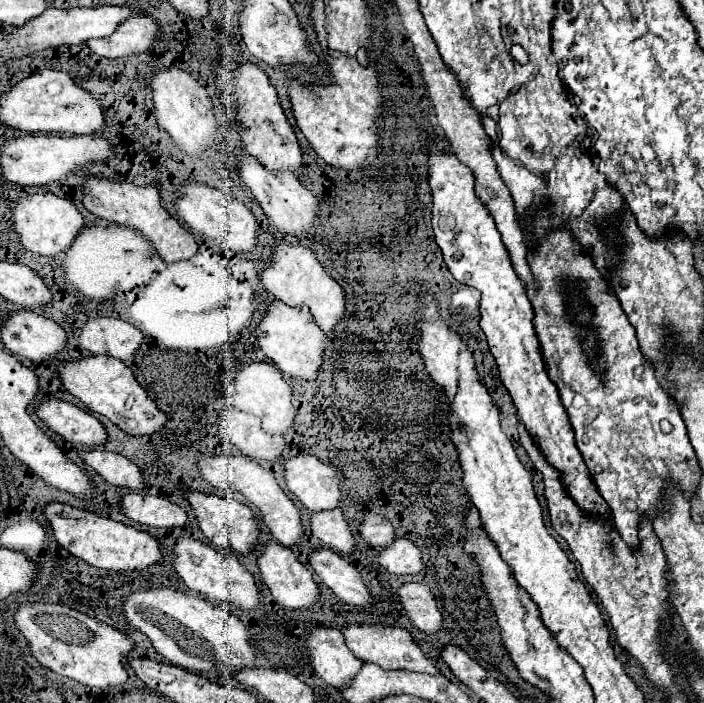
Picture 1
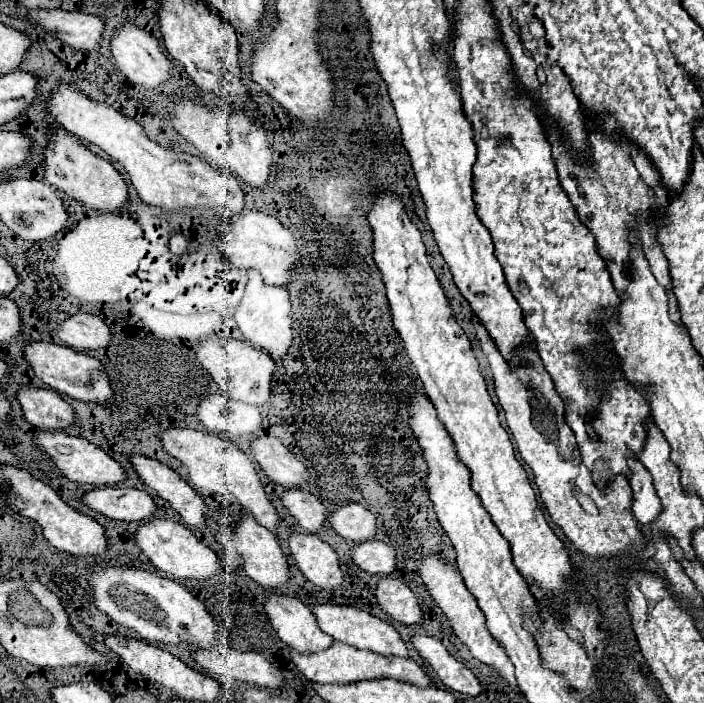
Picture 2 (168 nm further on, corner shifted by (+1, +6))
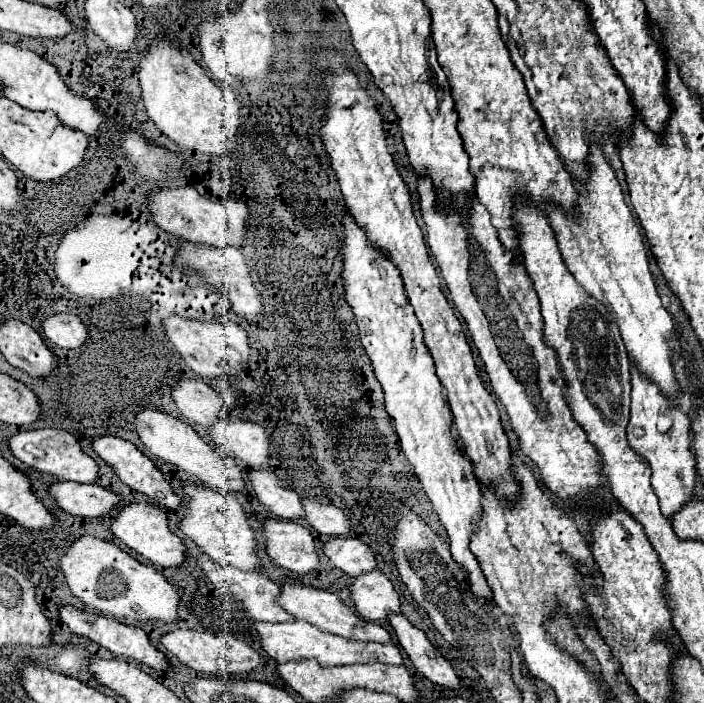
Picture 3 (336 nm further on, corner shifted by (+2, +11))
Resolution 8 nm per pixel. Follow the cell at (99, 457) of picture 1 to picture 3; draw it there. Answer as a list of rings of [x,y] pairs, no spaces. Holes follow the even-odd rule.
[[[31,429],[31,431],[21,431],[9,439],[9,449],[11,453],[23,461],[25,465],[41,471],[55,475],[65,481],[77,481],[77,483],[93,483],[97,477],[97,463],[85,455],[77,443],[77,439],[63,431],[63,429]]]

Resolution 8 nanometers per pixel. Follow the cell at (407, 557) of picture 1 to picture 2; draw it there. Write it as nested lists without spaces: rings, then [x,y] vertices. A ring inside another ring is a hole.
[[[378,540],[358,544],[352,550],[352,560],[370,574],[384,576],[396,570],[396,550],[390,544]]]

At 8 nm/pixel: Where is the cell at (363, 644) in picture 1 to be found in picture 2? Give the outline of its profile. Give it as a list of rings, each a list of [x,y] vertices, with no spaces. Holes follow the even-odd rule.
[[[330,604],[314,606],[312,612],[318,618],[318,626],[326,634],[330,634],[334,640],[340,640],[348,646],[354,646],[354,648],[360,648],[360,650],[370,650],[370,652],[376,652],[376,654],[382,654],[382,656],[408,658],[408,648],[406,648],[404,640],[400,638],[398,630],[382,618],[376,618],[376,616],[364,612],[364,610],[354,610],[350,606],[330,606]]]

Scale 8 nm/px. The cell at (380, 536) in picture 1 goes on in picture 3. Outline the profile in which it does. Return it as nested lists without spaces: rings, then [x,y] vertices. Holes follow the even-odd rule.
[[[303,499],[305,521],[323,537],[341,537],[351,531],[349,519],[345,517],[343,509],[333,505],[321,505],[309,499]]]

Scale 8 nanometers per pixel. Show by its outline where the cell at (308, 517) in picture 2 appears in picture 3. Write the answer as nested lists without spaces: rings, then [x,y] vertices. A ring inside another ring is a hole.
[[[251,469],[249,481],[251,481],[251,487],[253,487],[257,501],[269,513],[273,513],[275,517],[279,517],[279,519],[299,519],[299,517],[303,517],[301,499],[273,471]]]

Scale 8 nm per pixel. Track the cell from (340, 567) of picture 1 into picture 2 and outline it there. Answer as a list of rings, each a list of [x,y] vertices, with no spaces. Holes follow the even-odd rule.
[[[294,534],[288,544],[290,556],[310,582],[320,588],[340,588],[344,584],[336,550],[316,534]]]

